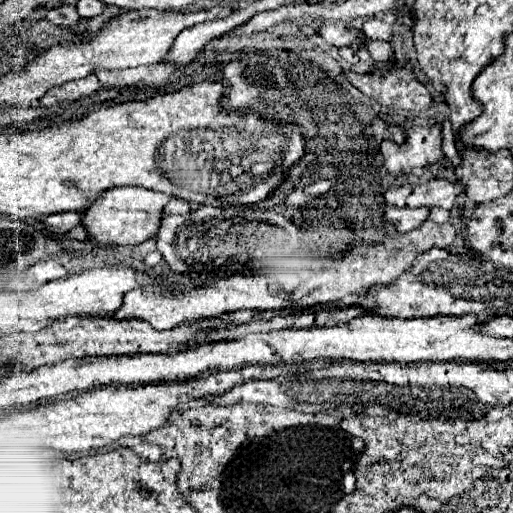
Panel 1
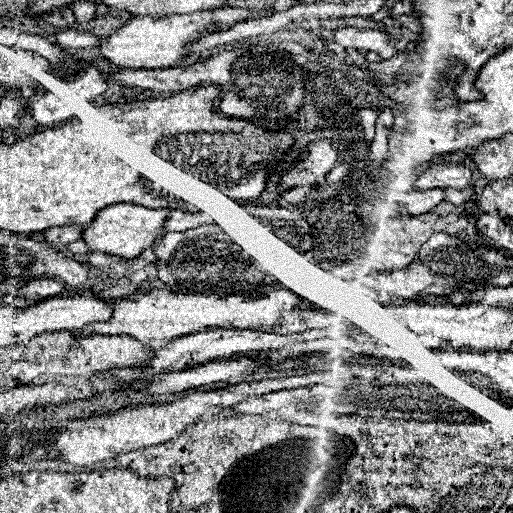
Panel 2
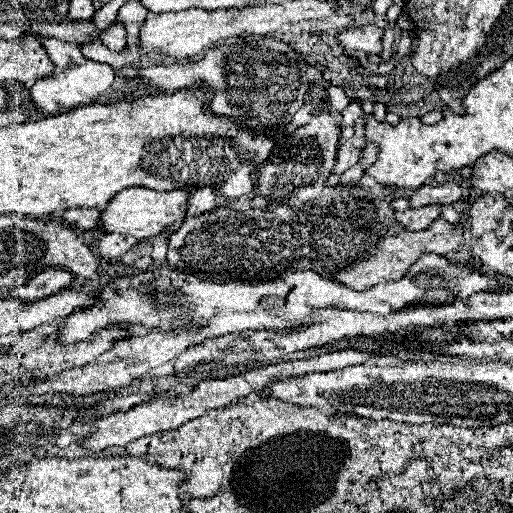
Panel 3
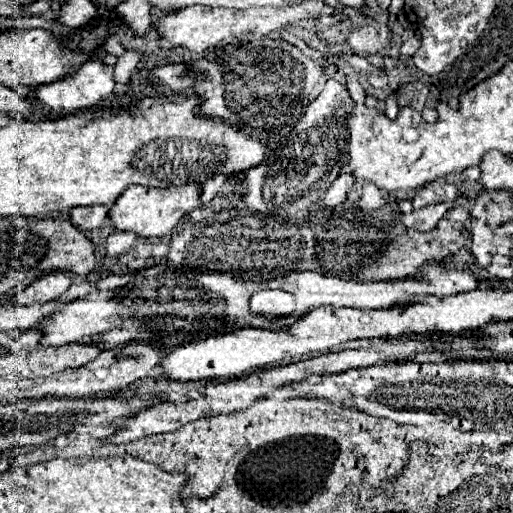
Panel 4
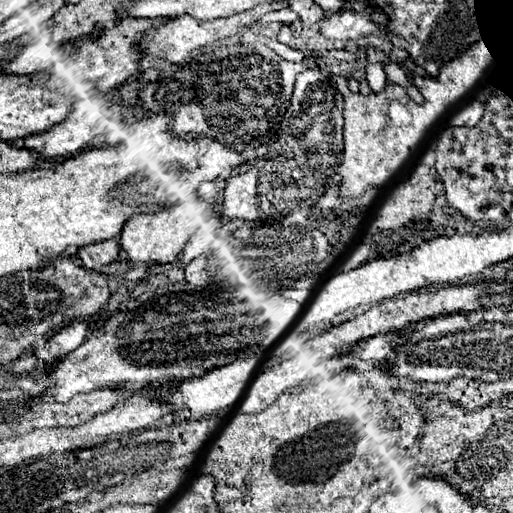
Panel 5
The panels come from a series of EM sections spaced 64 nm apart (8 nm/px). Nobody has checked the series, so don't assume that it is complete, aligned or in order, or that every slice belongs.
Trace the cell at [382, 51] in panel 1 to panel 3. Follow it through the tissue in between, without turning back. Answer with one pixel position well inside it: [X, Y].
[365, 39]

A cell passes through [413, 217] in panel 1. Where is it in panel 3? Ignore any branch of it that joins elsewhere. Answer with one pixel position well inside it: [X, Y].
[416, 220]

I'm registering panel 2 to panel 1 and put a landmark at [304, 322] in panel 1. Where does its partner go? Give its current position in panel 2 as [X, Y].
[294, 339]

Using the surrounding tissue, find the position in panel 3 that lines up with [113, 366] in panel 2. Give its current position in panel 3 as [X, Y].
[120, 352]

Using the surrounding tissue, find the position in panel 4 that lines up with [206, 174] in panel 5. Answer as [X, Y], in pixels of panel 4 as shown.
[216, 162]

